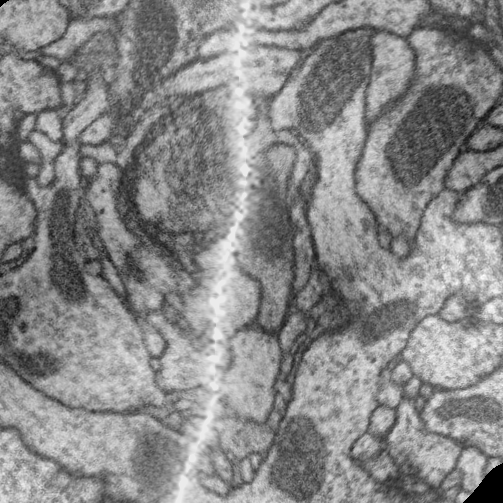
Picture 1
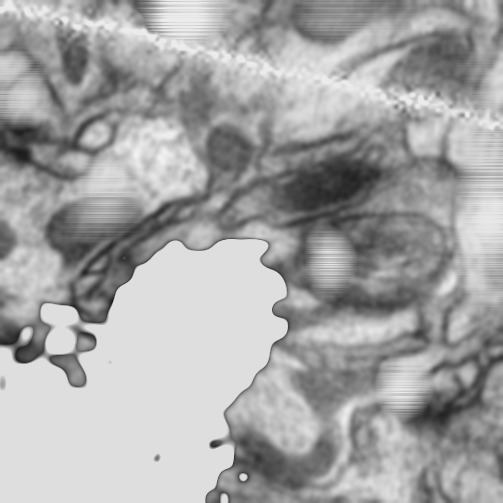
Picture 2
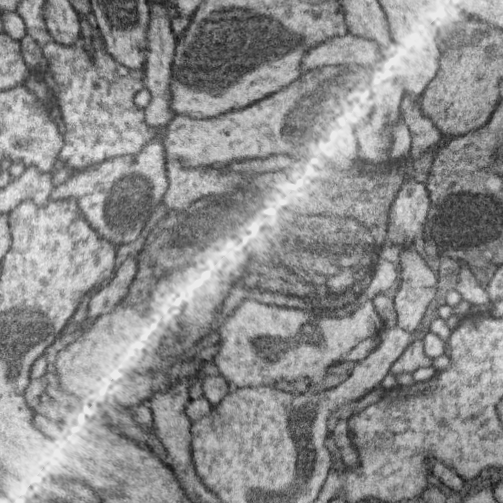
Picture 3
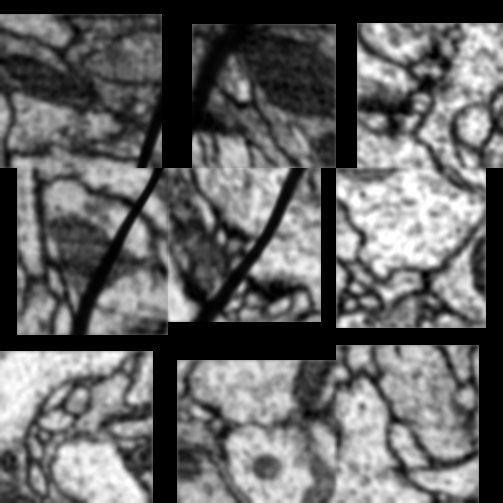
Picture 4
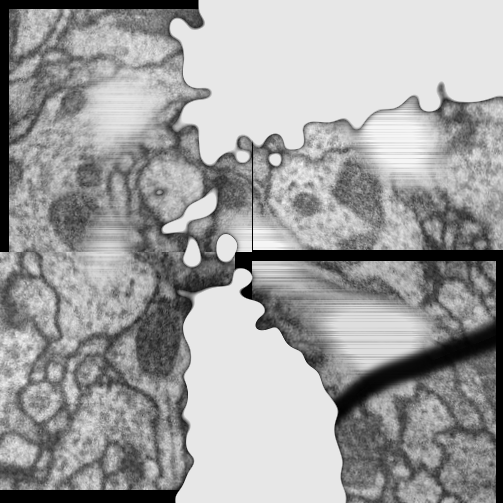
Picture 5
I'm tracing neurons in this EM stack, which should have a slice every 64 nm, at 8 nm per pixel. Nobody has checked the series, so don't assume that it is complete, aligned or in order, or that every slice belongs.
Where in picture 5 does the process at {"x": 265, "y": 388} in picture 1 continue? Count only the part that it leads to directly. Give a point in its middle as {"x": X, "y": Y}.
{"x": 175, "y": 187}

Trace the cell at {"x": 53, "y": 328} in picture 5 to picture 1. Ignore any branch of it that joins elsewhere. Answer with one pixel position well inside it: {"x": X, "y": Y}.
{"x": 383, "y": 421}

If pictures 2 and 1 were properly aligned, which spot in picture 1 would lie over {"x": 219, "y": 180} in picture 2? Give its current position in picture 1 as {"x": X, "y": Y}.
{"x": 307, "y": 332}

